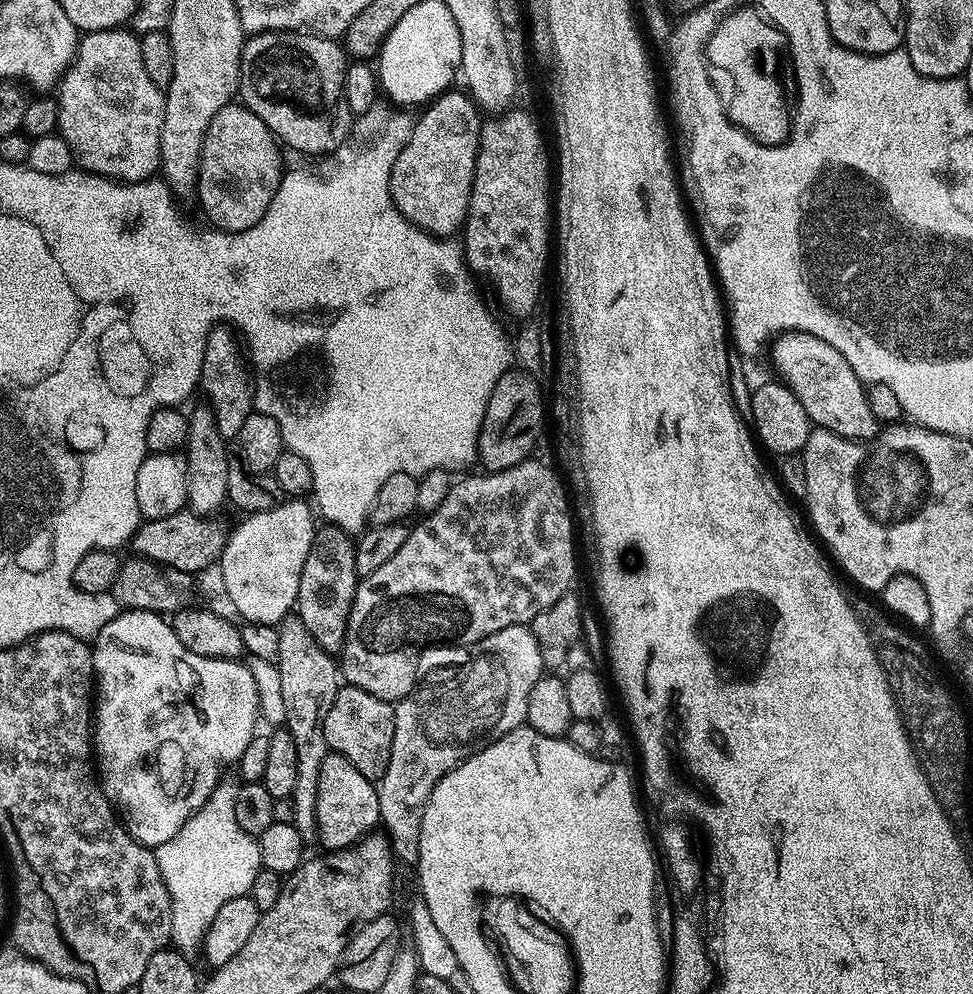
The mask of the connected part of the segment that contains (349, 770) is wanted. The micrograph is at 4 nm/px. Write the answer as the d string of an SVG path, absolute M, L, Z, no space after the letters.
M329 751L326 758L322 758L322 770L318 770L318 806L316 807L316 831L319 843L328 850L339 850L351 848L352 845L364 839L373 831L372 827L380 824L380 811L378 810L377 785L371 780L362 778L346 758L342 758L338 753Z

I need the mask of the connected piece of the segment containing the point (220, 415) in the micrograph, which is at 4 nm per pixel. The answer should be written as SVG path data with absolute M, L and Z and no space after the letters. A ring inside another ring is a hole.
M217 326L212 329L206 342L206 350L202 354L202 370L200 371L199 391L204 391L208 399L212 422L217 432L225 441L235 441L238 430L246 423L246 418L254 411L254 388L250 376L244 373L244 364L240 361L242 348L237 337L227 327ZM229 332L229 333L228 333ZM232 336L233 337L232 337ZM240 347L240 348L239 348Z

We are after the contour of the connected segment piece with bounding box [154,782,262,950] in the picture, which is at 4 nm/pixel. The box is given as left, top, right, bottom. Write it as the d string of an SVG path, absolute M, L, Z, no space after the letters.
M221 782L217 784L212 792L212 798L184 823L182 830L178 830L178 834L174 834L174 838L170 838L170 842L159 844L154 850L158 870L170 890L172 899L171 943L177 949L199 949L210 922L214 922L214 914L218 914L218 910L222 910L222 906L226 902L230 902L230 898L249 895L254 886L254 878L260 873L262 865L257 837L246 834L242 830L242 826L238 826L238 818L234 818L236 789L235 783Z

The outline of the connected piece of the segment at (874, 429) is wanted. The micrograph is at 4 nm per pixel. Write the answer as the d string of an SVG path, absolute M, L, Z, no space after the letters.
M805 332L781 333L773 345L776 368L780 371L779 379L788 385L802 402L809 421L815 427L825 428L847 440L875 440L882 425L877 420L868 401L868 389L864 381L854 374L850 362L834 350L822 338Z

